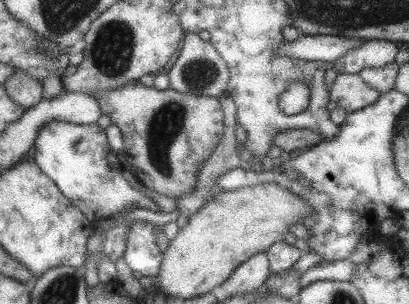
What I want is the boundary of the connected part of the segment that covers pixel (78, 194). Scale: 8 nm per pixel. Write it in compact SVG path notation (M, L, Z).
M51 120L37 130L34 139L33 162L88 219L107 219L127 207L159 211L157 203L135 191L125 181L121 175L122 166L109 149L105 131L96 122L75 124Z

